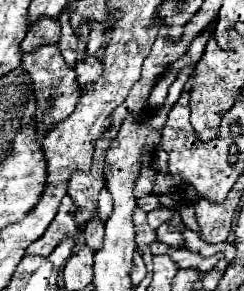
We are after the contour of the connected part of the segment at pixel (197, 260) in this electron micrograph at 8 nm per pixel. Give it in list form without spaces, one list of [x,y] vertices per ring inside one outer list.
[[[153,243],[151,245],[151,251],[153,255],[161,255],[161,253],[167,253],[179,268],[196,268],[200,269],[202,274],[206,274],[212,270],[217,263],[225,258],[222,252],[218,252],[215,255],[205,258],[199,254],[189,251],[186,248],[171,248],[165,247],[163,243]]]

